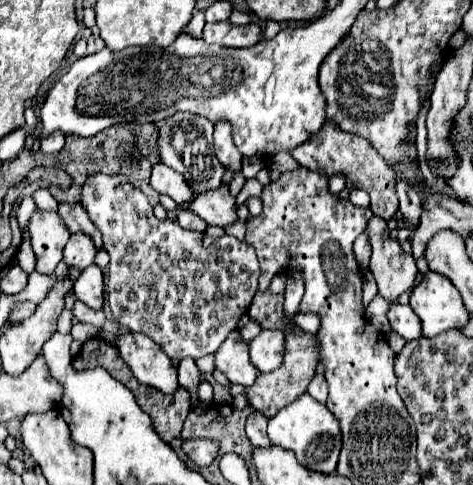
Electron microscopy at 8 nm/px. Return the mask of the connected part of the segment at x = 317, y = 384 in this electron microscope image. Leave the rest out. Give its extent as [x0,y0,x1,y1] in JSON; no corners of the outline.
[307,374,327,404]

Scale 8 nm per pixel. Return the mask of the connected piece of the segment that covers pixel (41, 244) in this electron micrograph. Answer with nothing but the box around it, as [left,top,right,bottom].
[29,210,71,274]

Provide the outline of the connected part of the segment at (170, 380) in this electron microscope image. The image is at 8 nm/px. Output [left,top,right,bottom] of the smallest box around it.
[117,332,177,394]

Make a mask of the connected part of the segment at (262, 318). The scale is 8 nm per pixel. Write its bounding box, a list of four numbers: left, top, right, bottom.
[249,290,283,330]

